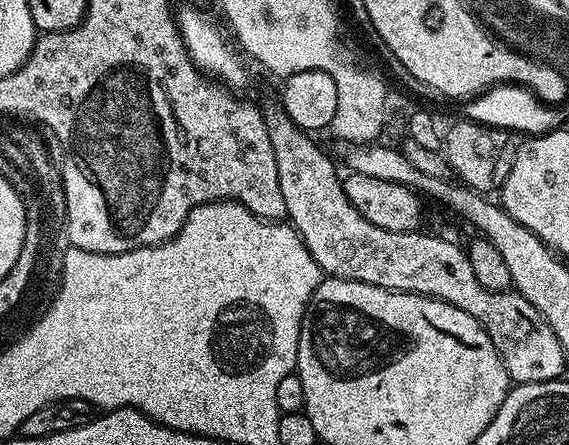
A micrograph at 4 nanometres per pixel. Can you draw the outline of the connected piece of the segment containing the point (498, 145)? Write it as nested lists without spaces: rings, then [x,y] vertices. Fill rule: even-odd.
[[[458,119],[458,122],[444,133],[444,156],[450,165],[451,174],[468,188],[483,195],[492,194],[493,189],[494,192],[501,190],[514,162],[516,141],[510,137],[513,137],[511,130],[481,125],[479,121]]]

